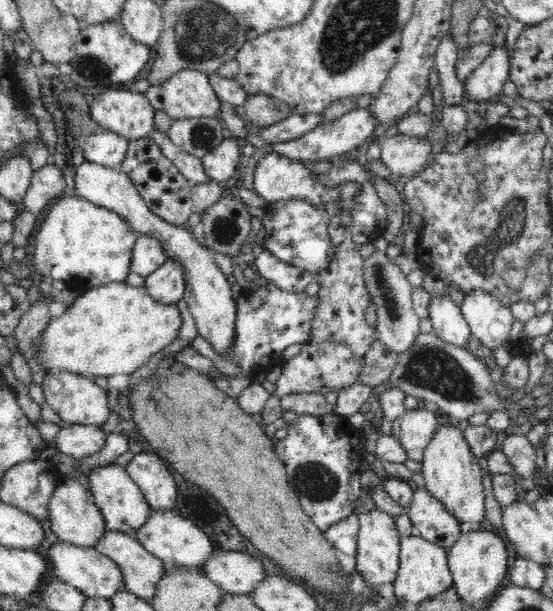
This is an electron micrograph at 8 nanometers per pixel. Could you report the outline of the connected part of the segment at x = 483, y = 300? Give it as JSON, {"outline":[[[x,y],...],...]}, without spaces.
{"outline":[[[475,288],[465,294],[459,308],[472,337],[489,352],[509,344],[513,358],[523,356],[524,353],[517,349],[520,342],[510,340],[514,319],[510,307],[485,290]]]}

